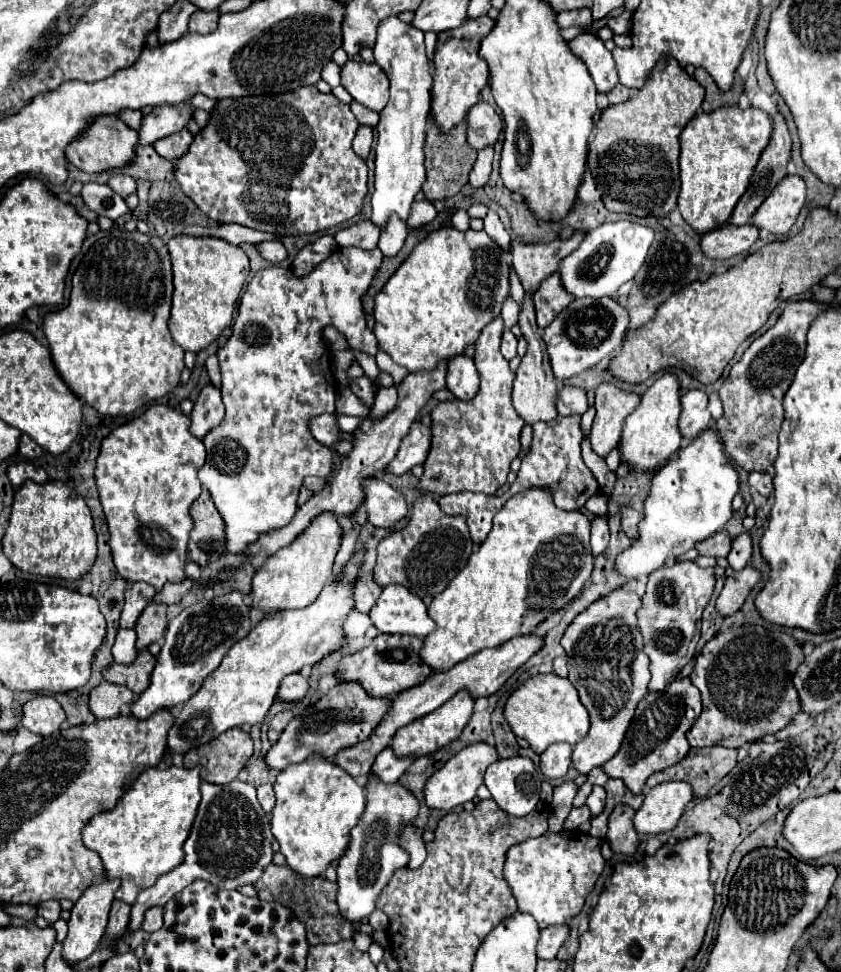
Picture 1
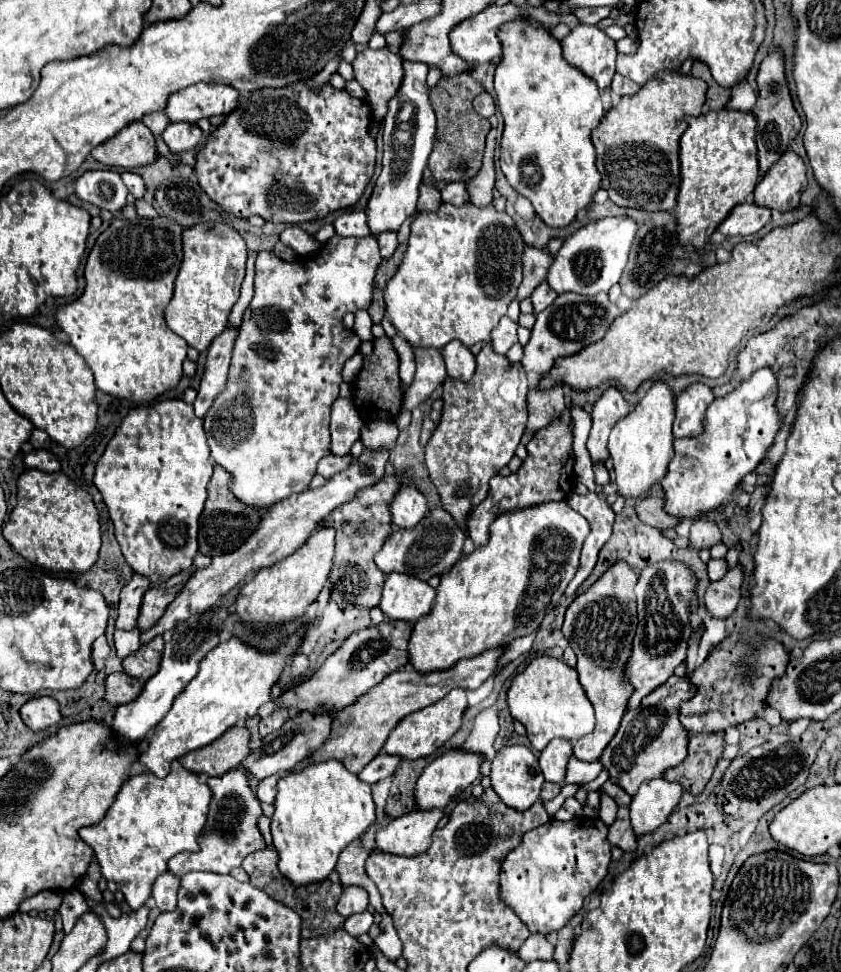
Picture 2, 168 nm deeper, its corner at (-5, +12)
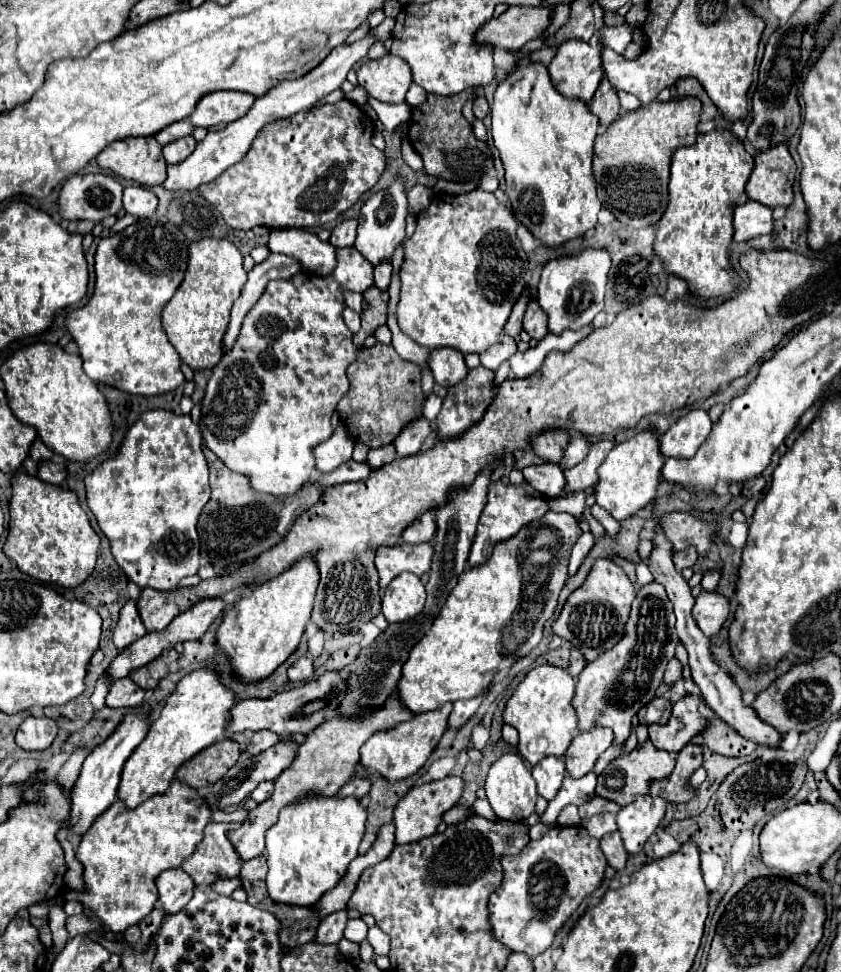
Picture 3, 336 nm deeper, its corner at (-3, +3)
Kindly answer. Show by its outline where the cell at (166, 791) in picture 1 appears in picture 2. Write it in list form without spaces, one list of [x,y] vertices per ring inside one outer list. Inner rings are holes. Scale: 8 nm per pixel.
[[[174,761],[166,779],[146,775],[146,771],[130,777],[104,819],[98,825],[80,829],[80,837],[94,849],[102,867],[102,877],[118,885],[130,909],[136,911],[150,899],[152,883],[166,871],[168,859],[198,847],[196,837],[206,823],[210,797],[212,791],[200,781],[200,775]]]

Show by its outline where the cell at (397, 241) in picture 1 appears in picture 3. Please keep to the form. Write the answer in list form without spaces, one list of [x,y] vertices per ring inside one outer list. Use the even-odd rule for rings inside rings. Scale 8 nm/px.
[[[382,262],[382,264],[378,264],[376,268],[374,268],[374,286],[378,288],[378,290],[388,290],[388,286],[390,286],[390,276],[392,276],[392,264],[390,262]]]

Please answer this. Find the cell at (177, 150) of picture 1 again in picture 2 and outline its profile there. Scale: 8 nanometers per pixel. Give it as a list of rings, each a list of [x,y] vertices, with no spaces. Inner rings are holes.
[[[170,123],[162,131],[162,139],[168,145],[168,149],[172,149],[172,153],[182,153],[200,145],[202,131],[196,123]]]

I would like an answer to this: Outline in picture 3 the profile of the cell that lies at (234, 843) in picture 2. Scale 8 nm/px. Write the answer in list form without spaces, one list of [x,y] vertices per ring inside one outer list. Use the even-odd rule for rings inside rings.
[[[210,822],[196,852],[182,864],[196,884],[212,884],[222,878],[236,878],[242,868],[240,856],[234,852],[226,836],[230,824]]]

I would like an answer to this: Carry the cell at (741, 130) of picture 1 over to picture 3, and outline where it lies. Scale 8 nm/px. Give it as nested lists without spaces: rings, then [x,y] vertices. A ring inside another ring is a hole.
[[[728,130],[700,134],[694,146],[678,148],[672,156],[668,208],[658,220],[654,252],[666,272],[682,278],[696,298],[720,298],[738,286],[728,246],[734,236],[734,208],[748,202],[744,186],[752,168],[754,158]]]

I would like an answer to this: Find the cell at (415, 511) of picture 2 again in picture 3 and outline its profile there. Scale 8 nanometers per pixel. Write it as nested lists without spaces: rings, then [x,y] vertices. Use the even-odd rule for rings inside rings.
[[[424,512],[418,520],[414,520],[402,534],[404,542],[410,544],[422,544],[422,542],[430,542],[436,534],[436,522],[432,518],[430,512]]]

